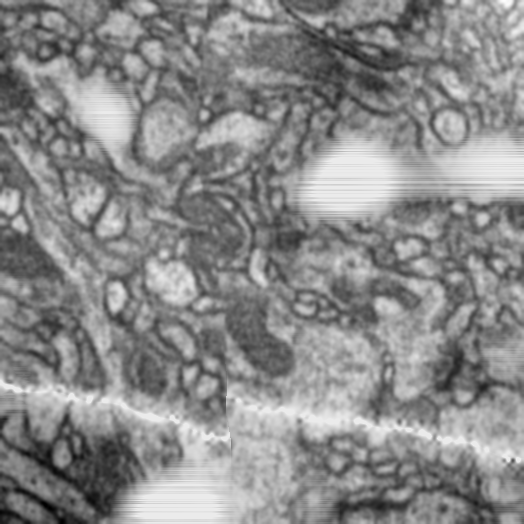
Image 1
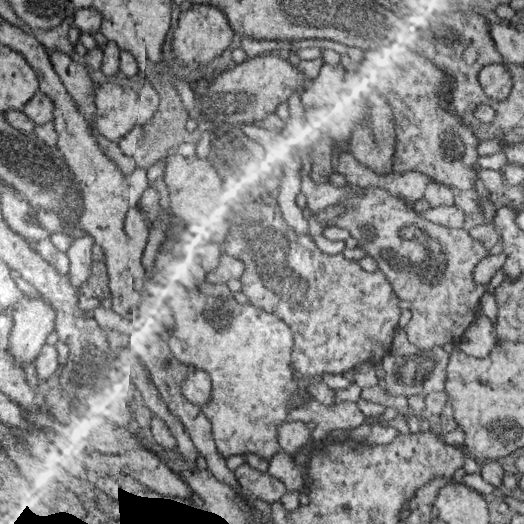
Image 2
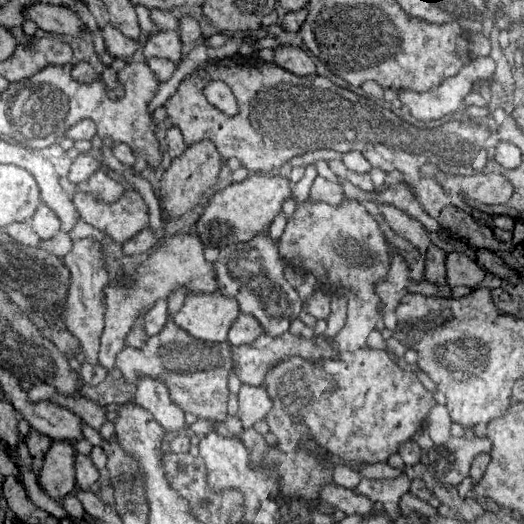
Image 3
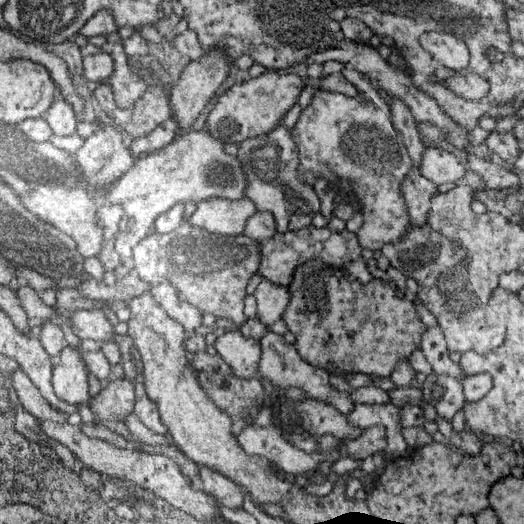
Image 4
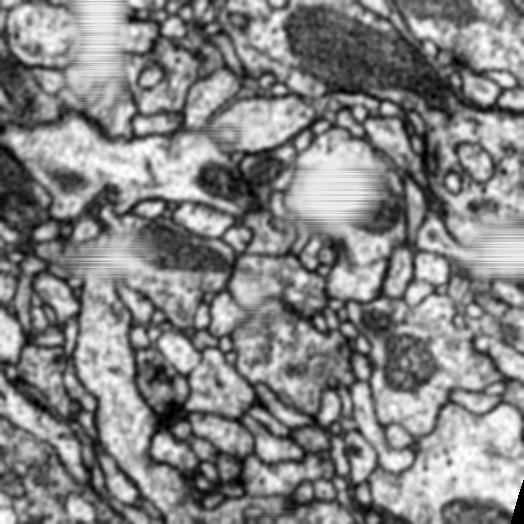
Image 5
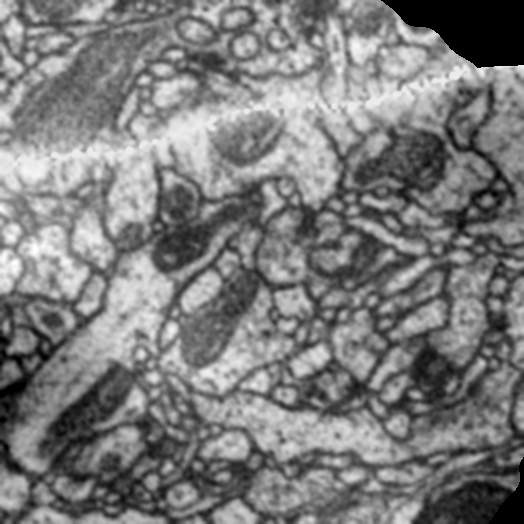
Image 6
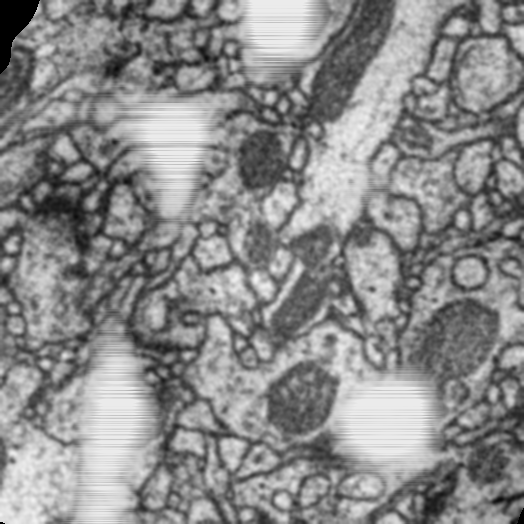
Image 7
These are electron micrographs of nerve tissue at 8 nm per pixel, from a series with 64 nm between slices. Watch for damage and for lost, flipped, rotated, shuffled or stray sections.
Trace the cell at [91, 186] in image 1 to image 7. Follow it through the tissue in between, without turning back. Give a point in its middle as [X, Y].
[430, 183]

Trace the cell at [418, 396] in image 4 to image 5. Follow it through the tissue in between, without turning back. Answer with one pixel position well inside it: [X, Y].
[312, 438]

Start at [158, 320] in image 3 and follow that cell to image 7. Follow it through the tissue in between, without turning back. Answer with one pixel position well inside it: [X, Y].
[299, 153]

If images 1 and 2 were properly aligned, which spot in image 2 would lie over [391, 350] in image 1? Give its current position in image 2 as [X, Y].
[411, 296]

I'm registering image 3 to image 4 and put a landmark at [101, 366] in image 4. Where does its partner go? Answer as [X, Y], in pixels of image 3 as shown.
[85, 470]

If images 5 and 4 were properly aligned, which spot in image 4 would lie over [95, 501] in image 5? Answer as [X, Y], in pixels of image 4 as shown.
[204, 519]

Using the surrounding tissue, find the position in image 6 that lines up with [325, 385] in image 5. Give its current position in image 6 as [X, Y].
[400, 242]

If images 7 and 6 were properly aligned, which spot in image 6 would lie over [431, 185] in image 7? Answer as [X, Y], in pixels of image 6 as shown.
[50, 267]

